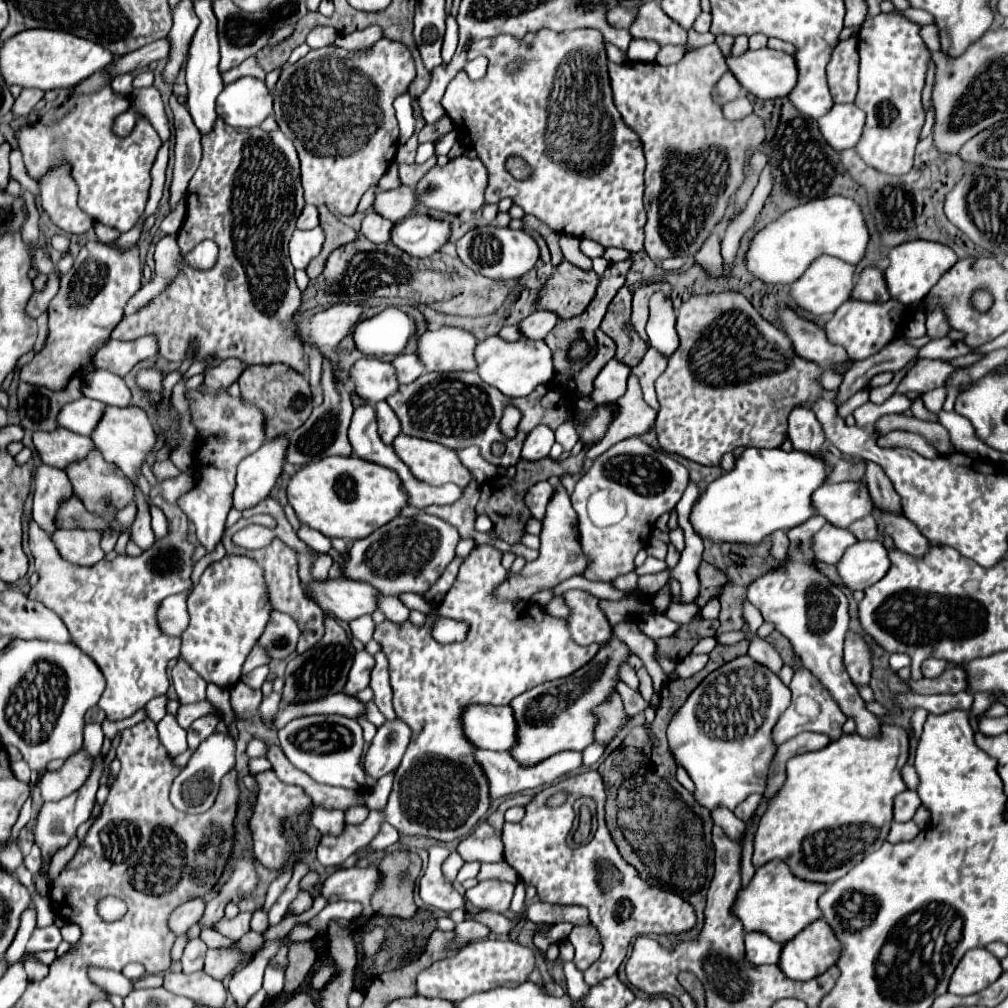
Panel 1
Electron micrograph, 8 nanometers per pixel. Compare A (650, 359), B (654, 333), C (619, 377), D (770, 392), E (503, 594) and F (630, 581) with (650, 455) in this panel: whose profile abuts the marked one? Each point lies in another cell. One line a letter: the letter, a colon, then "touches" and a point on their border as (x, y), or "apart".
A: apart
B: apart
C: apart
D: touches (666, 451)
E: touches (577, 534)
F: touches (620, 574)

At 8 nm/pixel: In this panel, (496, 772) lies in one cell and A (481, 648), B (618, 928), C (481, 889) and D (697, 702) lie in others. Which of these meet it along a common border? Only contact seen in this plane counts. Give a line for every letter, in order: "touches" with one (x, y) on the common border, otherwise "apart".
A: touches (483, 774)
B: touches (547, 785)
C: apart
D: apart

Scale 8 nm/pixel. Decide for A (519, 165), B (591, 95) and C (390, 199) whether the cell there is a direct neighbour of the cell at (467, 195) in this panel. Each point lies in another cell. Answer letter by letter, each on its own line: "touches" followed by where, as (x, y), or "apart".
A: apart
B: touches (486, 178)
C: touches (415, 197)

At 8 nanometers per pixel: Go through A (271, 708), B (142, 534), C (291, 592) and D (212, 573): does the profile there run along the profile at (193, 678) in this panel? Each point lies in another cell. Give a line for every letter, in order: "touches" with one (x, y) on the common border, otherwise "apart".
A: apart
B: apart
C: apart
D: touches (194, 670)

